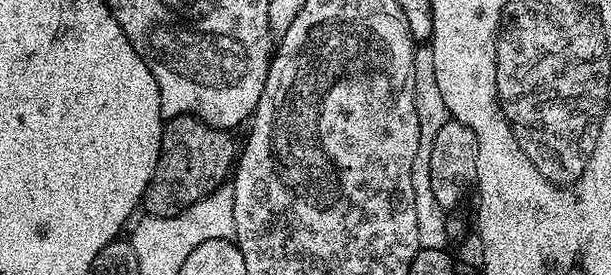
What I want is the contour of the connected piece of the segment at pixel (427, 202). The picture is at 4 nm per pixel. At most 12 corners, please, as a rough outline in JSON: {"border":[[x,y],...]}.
{"border":[[432,45],[413,51],[419,152],[411,172],[421,248],[446,249],[446,211],[431,192],[435,132],[450,117]]}

